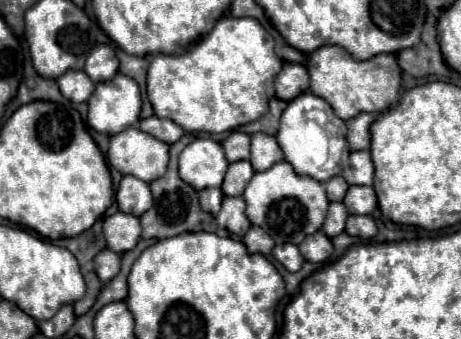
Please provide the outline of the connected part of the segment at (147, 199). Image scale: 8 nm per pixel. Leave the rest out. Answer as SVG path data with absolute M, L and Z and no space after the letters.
M123 176L117 188L115 200L121 212L133 214L133 216L141 216L153 204L149 184L143 180L135 180L135 176Z

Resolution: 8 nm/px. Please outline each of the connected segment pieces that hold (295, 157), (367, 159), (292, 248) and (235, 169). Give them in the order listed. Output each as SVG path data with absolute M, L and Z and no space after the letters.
M305 92L303 96L297 96L295 100L291 100L281 116L281 124L279 124L279 130L275 134L277 138L277 144L281 146L283 154L285 154L285 160L295 168L295 172L299 176L311 176L319 182L327 182L329 178L333 176L339 176L341 174L341 162L337 160L329 160L331 154L329 154L329 136L325 132L323 126L319 126L317 120L313 118L307 118L307 114L311 112L317 112L317 110L323 110L329 118L331 124L335 124L339 128L339 132L347 134L348 128L345 126L345 122L341 118L337 118L337 114L333 112L333 108L319 96L311 94L311 92Z
M367 150L351 152L349 166L343 170L343 178L347 184L371 184L373 182L373 162Z
M279 244L273 248L273 258L281 262L289 272L297 272L303 264L303 256L295 244Z
M235 162L229 164L229 170L225 174L225 180L221 184L221 190L225 196L241 196L247 182L253 176L253 166L249 162Z

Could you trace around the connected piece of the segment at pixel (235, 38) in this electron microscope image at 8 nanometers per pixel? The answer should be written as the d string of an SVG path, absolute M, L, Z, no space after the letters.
M221 18L219 24L193 48L181 56L155 54L149 62L147 96L155 110L155 116L175 120L185 132L227 132L237 126L259 120L269 112L269 100L275 96L273 82L283 62L275 54L273 36L251 18Z

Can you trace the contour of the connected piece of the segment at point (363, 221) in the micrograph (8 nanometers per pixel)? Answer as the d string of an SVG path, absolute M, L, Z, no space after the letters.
M349 216L345 232L349 236L357 236L361 240L371 240L377 234L377 226L371 216Z

